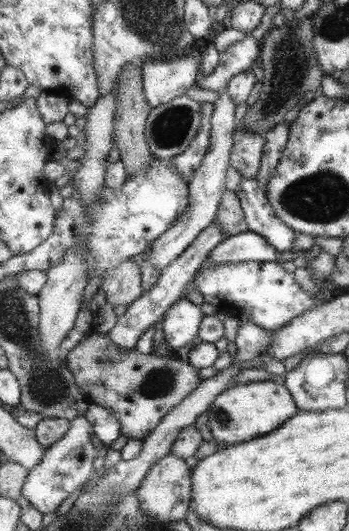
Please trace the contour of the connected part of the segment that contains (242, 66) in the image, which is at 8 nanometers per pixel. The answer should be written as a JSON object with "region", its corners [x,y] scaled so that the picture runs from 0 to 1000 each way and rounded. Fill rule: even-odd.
{"region":[[[705,66],[699,75],[688,75],[636,98],[630,115],[613,134],[567,147],[562,160],[573,166],[636,173],[656,162],[668,145],[711,136],[728,121],[742,121],[748,109],[751,77],[728,73],[722,66]]]}

